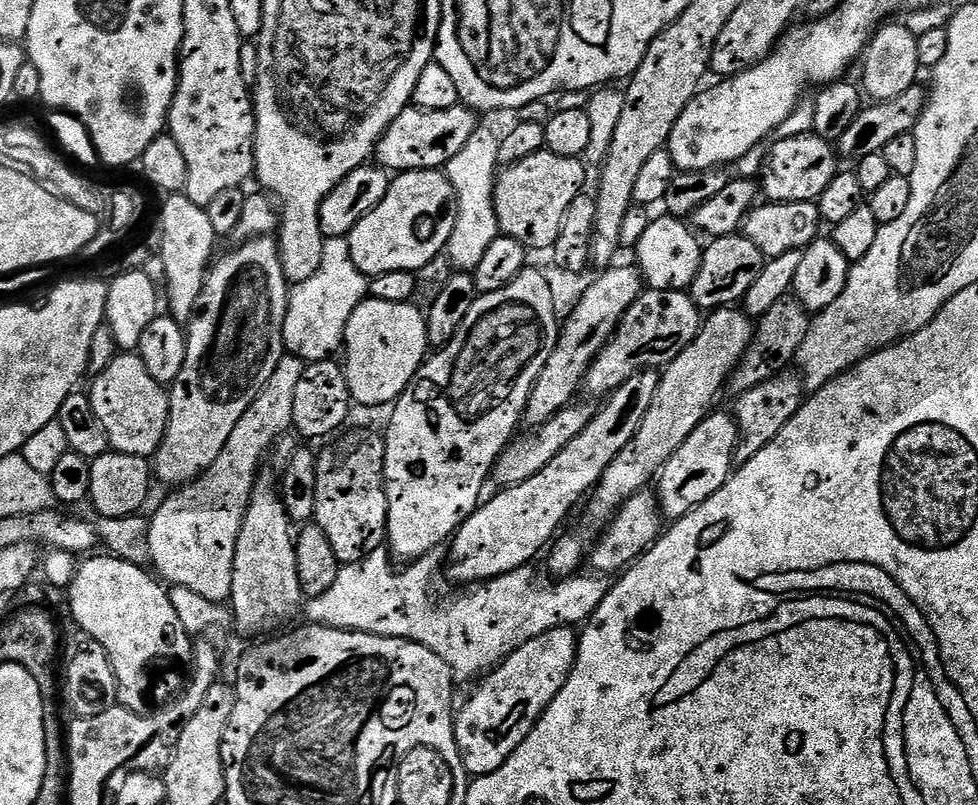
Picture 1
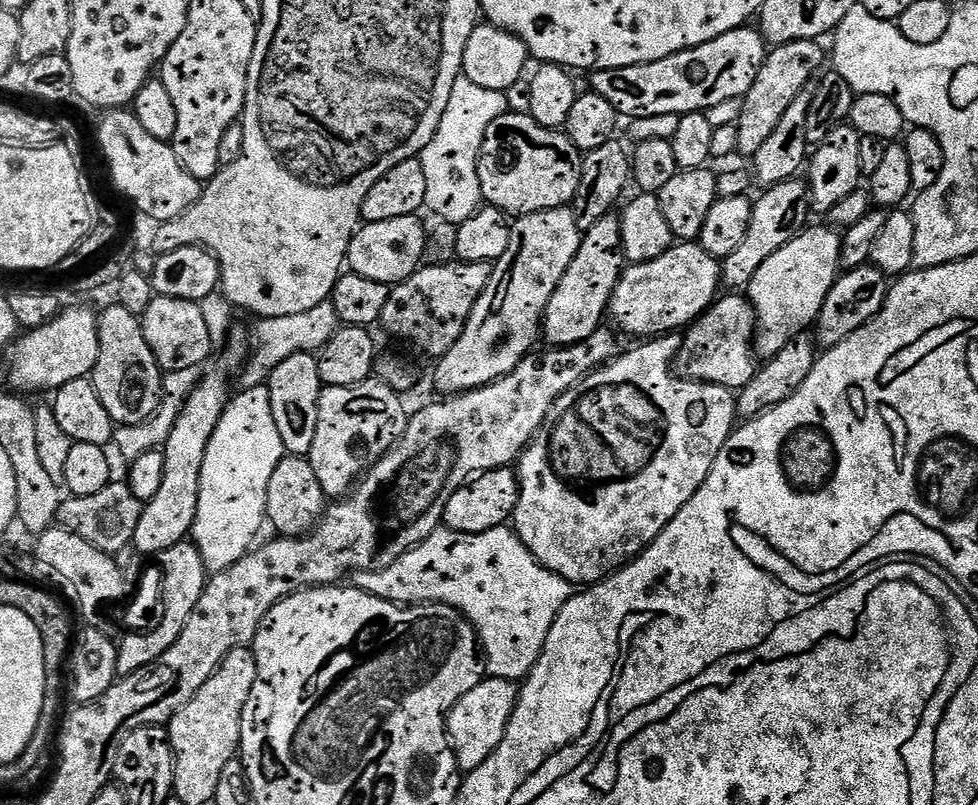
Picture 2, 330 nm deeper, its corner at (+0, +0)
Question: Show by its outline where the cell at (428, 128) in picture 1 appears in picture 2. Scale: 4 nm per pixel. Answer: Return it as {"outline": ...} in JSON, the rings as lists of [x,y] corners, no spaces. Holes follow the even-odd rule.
{"outline":[[[752,26],[735,28],[702,46],[667,56],[658,62],[593,71],[590,88],[602,98],[606,98],[606,102],[610,102],[610,106],[614,106],[617,113],[624,118],[662,114],[676,114],[682,117],[691,112],[706,113],[709,108],[718,106],[727,99],[743,98],[750,86],[754,86],[754,78],[758,78],[758,70],[762,70],[762,62],[768,57],[769,51],[763,32]]]}

